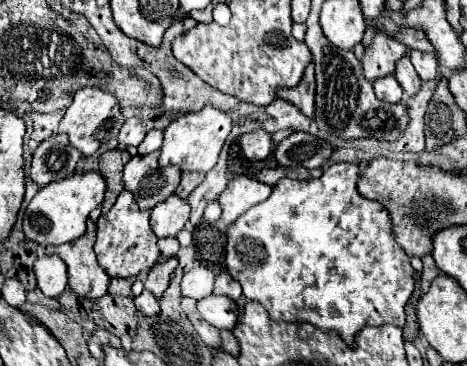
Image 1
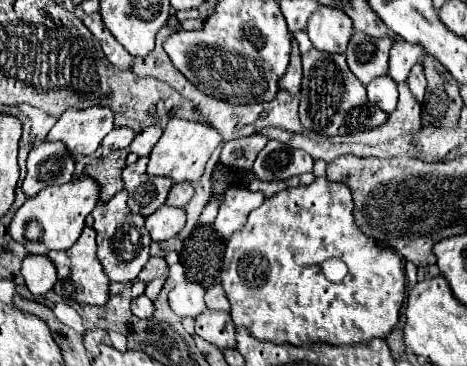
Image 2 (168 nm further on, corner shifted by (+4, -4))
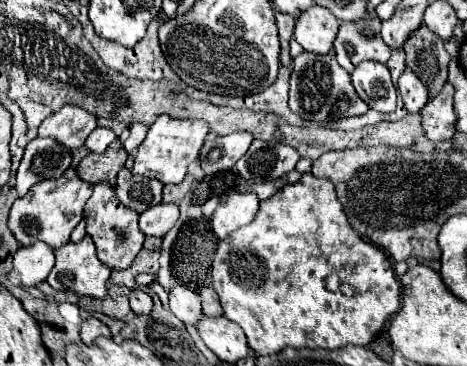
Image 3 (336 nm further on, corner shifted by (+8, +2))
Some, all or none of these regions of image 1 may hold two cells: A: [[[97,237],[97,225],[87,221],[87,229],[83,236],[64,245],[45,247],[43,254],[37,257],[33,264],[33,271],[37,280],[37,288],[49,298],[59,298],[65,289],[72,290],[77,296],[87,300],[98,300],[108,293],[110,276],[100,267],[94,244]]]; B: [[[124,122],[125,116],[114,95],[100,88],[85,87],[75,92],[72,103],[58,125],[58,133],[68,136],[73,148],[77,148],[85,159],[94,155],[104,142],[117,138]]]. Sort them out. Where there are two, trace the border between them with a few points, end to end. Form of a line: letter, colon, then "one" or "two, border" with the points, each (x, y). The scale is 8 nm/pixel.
A: two, border (43, 253), (55, 253), (65, 263), (67, 288)
B: one

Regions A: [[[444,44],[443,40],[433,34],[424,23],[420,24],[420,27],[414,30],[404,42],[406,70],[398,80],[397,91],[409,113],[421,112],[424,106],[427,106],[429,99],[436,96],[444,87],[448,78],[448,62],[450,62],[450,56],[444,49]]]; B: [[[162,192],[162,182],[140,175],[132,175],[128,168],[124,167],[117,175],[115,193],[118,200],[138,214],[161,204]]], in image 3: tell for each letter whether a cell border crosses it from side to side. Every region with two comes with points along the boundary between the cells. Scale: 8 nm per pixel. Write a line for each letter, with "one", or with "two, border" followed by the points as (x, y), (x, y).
A: two, border (406, 67), (409, 67), (428, 88), (431, 96)
B: one

